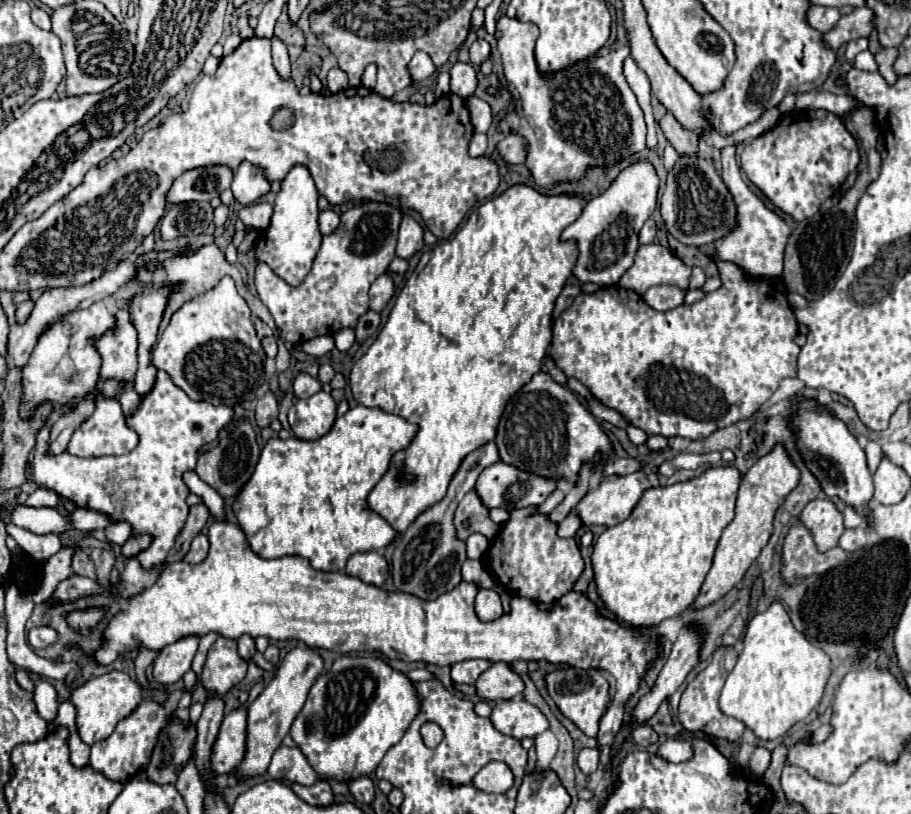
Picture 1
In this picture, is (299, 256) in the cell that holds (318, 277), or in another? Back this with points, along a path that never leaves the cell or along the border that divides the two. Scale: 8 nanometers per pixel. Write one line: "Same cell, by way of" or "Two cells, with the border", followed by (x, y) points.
Two cells, with the border (257, 262), (267, 263), (272, 268), (272, 271), (286, 281), (286, 283), (299, 285), (312, 268), (312, 263), (320, 250), (323, 236)

